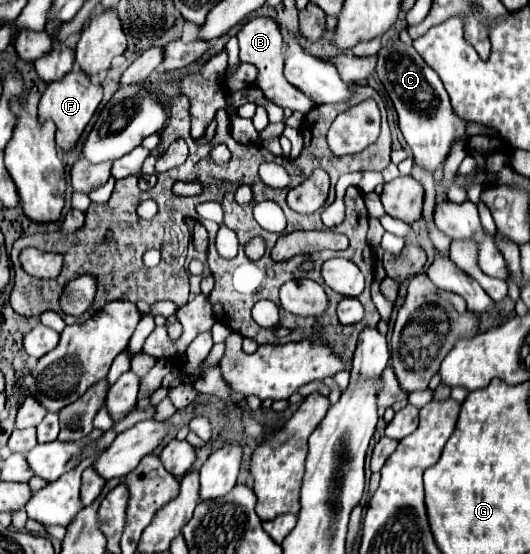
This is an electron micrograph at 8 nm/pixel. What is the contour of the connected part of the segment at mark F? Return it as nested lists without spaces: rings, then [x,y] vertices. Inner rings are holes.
[[[77,67],[73,71],[69,71],[61,81],[47,85],[47,89],[39,101],[39,117],[41,117],[41,121],[51,119],[57,125],[57,147],[61,147],[63,151],[71,151],[77,145],[77,141],[83,135],[87,123],[91,121],[97,105],[101,103],[101,97],[103,97],[101,85],[95,85],[91,81],[91,77],[85,77],[83,71],[79,71]]]

